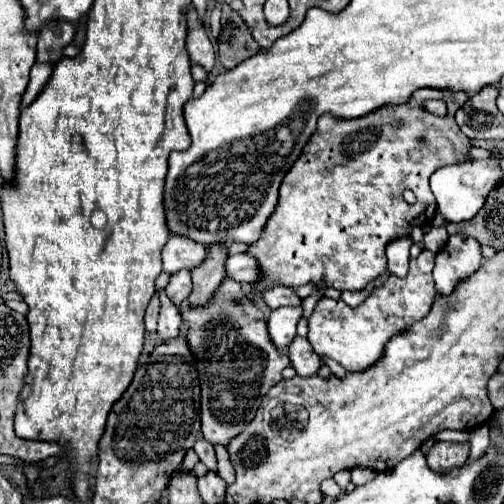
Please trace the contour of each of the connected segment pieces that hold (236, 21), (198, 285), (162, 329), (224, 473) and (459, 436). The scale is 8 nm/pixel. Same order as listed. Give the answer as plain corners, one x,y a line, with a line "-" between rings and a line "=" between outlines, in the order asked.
227,3
223,7
223,31
219,41
219,61
225,69
237,67
241,61
259,53
259,45
253,41
247,25
243,25
237,11
233,11
=
217,243
207,247
207,257
201,265
191,269
193,291
189,295
189,305
207,305
215,289
225,279
225,261
227,261
227,243
=
159,293
161,297
161,313
159,313
159,325
157,325
157,335
161,341
175,339
181,329
181,315
179,309
169,301
165,293
=
215,447
215,451
217,451
217,459
219,459
219,471
217,473
219,473
219,477
225,479
227,485
231,485
235,481
235,469
231,465
229,453
227,453
227,449
221,449
221,447
=
443,431
433,437
435,441
455,441
455,443
467,443
469,433
467,431

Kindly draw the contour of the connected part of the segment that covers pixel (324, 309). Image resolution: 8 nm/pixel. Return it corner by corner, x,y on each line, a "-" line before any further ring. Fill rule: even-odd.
421,251
417,259
409,261
409,273
405,279
389,275
387,281
375,287
371,295
357,307
349,307
341,299
323,297
309,317
307,339
313,345
315,353
337,361
349,373
359,373
375,365
383,357
385,345
393,335
409,329
413,323
421,321
429,313
437,295
431,279
433,265
435,253

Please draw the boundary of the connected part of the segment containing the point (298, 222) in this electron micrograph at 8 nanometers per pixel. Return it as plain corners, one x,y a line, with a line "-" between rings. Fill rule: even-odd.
417,89
417,91
413,93
413,97
411,97
409,103
399,105
399,107
387,107
387,109
383,107
383,111
379,109
379,111
369,113
369,115
359,117
359,119
343,119
343,117
335,117
335,115
325,113
325,115
319,119
319,123
317,123
317,131
309,137
309,141
307,141
307,145
305,145
303,153
301,153
299,159
293,163
293,169
289,169
289,173
285,175
285,179
283,179
283,183
281,183
281,197
279,197
277,209
275,209
275,213
273,213
273,221
269,221
269,225
265,227
265,233
261,235
261,241
249,245
249,251
247,251
247,253
253,255
253,257
257,257
259,265
263,267
263,269
261,269
261,271
263,271
263,277
261,277
261,281
255,283
253,287
259,289
259,291
265,291
267,287
273,287
273,285
299,287
299,285
305,285
305,283
321,283
321,281
325,281
327,285
331,285
333,289
339,289
339,291
361,291
361,289
367,287
369,283
377,281
377,279
385,273
385,269
387,269
387,257
385,257
385,247
387,247
387,243
393,241
393,239
397,239
397,237
409,235
409,233
411,233
411,227
415,227
415,225
423,227
423,225
429,225
429,223
433,221
433,217
435,217
435,213
437,213
437,201
435,201
435,197
433,197
433,193
431,193
431,189
429,189
429,177
431,177
437,169
441,169
441,167
445,167
445,165
453,165
453,163
457,163
457,161
469,159
469,155
467,155
467,149
471,147
469,137
465,137
465,133
463,133
463,131
459,129
459,125
455,123
455,111
457,111
465,101
467,101
467,93
463,93
463,91
459,91
459,93
449,93
449,91
437,91
437,89
-
427,99
441,99
441,101
445,101
445,103
447,103
447,117
435,117
435,115
423,111
423,109
421,109
421,103
427,101
-
399,111
407,111
411,119
409,119
409,117
399,117
-
405,189
411,189
411,191
415,193
417,201
415,201
413,205
405,203
405,199
403,199
403,191
405,191

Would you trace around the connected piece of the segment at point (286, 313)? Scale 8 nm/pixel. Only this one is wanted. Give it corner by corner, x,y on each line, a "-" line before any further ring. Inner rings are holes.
285,306
273,310
267,325
269,325
269,335
273,339
273,343
285,351
289,347
289,343
295,339
295,329
297,329
297,321
303,317
303,307

